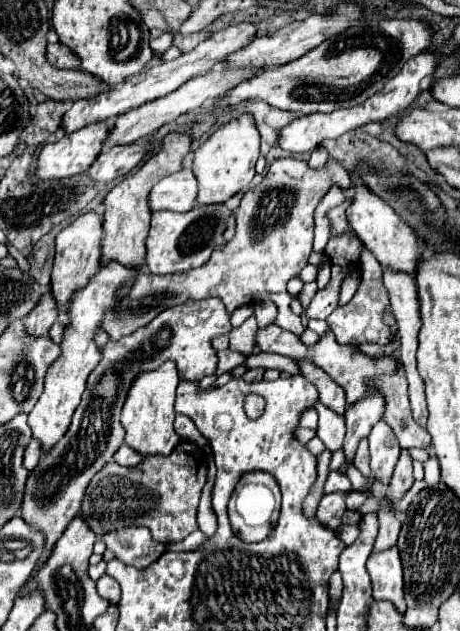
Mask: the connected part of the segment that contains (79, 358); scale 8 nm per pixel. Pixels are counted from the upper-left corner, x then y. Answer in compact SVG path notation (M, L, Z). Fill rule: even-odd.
M119 262L101 264L99 272L81 290L73 292L69 300L69 310L67 310L71 322L65 326L65 332L63 332L61 356L49 366L45 374L45 390L41 398L37 400L35 408L29 412L29 426L33 430L33 438L37 438L43 444L43 450L53 448L53 444L67 432L71 424L71 416L81 402L87 376L101 360L101 348L95 344L93 338L101 330L105 312L115 308L123 298L129 296L139 272L141 268L123 266Z

